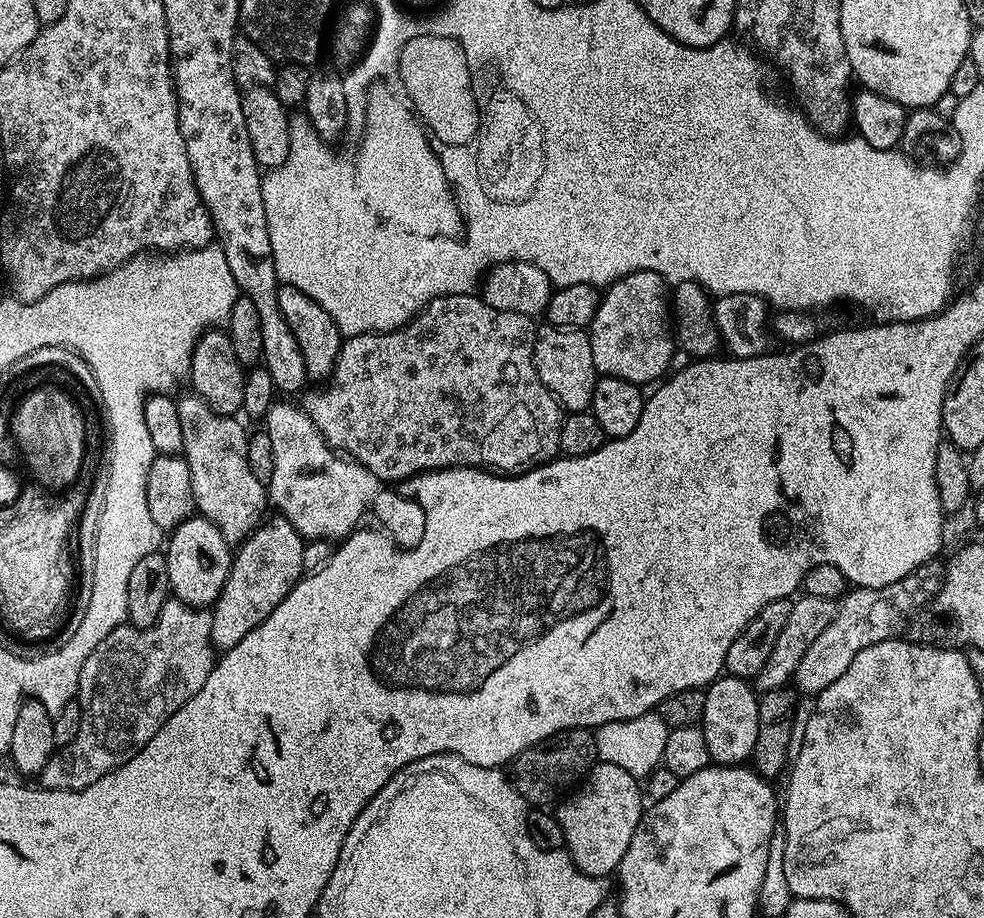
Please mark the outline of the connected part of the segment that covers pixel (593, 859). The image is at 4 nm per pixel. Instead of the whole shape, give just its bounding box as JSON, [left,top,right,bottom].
[554,762,645,878]

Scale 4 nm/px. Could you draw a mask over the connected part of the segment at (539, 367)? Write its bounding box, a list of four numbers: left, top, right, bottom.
[534,326,598,412]

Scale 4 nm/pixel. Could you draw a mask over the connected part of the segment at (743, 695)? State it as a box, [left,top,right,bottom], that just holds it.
[700,674,760,766]

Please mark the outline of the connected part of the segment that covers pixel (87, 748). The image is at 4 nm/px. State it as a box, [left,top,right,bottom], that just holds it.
[38,598,214,792]

